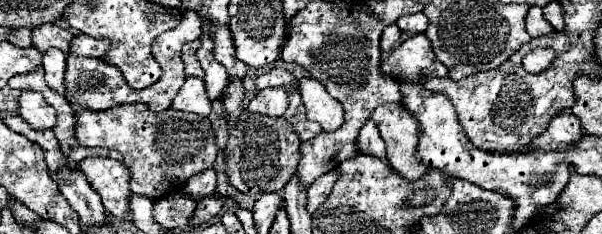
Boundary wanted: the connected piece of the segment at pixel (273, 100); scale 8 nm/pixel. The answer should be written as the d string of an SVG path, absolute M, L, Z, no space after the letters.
M273 87L273 89L263 89L259 91L251 101L247 111L249 113L261 113L261 115L271 115L271 117L281 117L289 105L287 91L283 87Z

